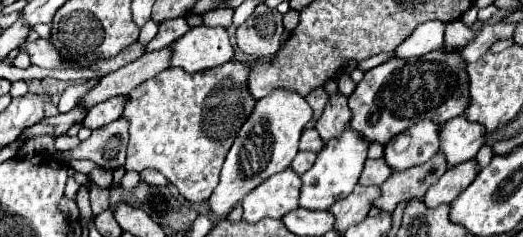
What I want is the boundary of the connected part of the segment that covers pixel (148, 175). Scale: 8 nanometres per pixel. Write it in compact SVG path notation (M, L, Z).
M146 169L141 173L141 178L154 186L164 186L167 184L167 179L158 171Z

